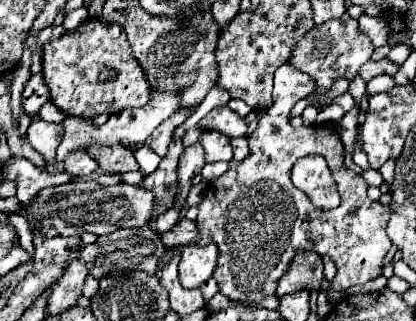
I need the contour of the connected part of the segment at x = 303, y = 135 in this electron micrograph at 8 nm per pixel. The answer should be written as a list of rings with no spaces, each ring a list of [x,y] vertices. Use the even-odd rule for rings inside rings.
[[[290,62],[276,68],[272,92],[274,106],[266,110],[258,120],[258,128],[248,136],[248,158],[244,158],[244,162],[232,158],[228,170],[208,184],[204,198],[198,204],[198,242],[216,242],[220,254],[212,277],[220,292],[230,300],[256,302],[274,294],[276,282],[284,274],[296,248],[313,250],[314,247],[314,252],[332,258],[338,270],[331,282],[334,291],[344,292],[350,286],[364,284],[382,274],[382,260],[392,248],[392,242],[386,236],[390,208],[370,200],[366,196],[368,184],[364,178],[344,168],[344,146],[336,128],[290,126],[290,108],[298,100],[306,98],[314,86],[312,76],[296,70]],[[308,154],[320,154],[326,158],[338,190],[342,190],[342,204],[336,210],[316,210],[310,198],[292,184],[290,170],[294,162]]]

